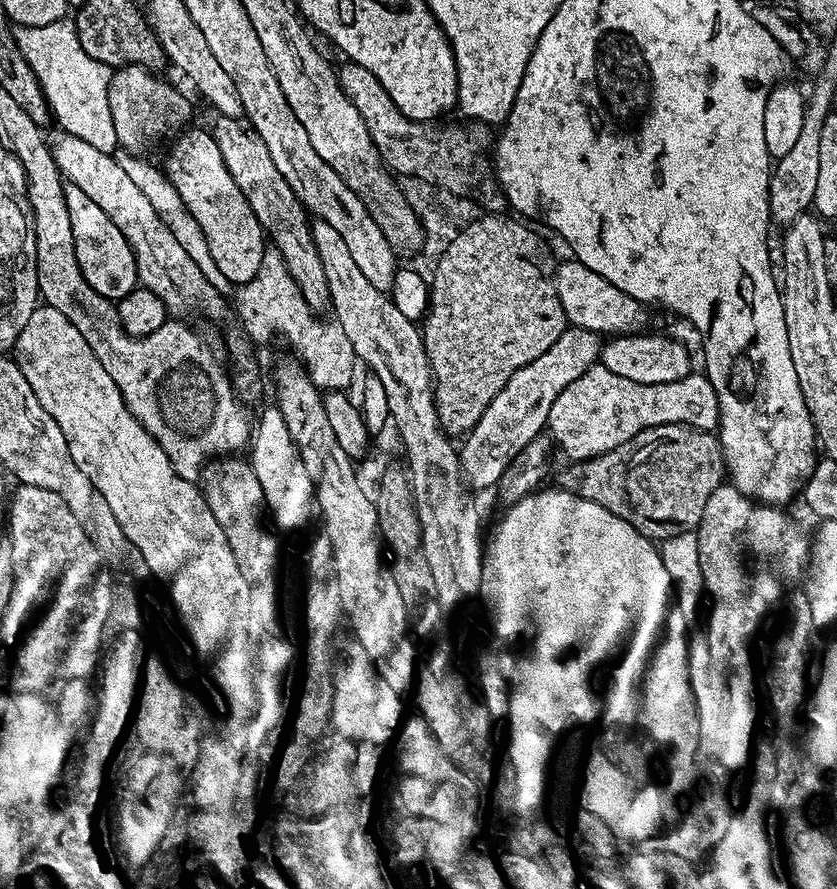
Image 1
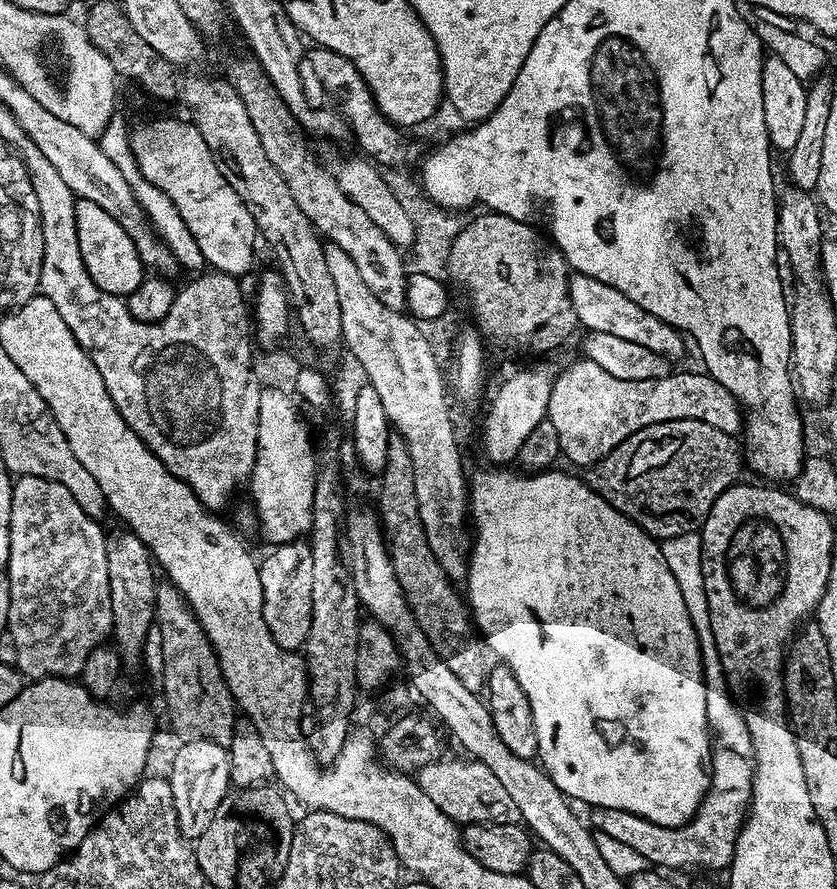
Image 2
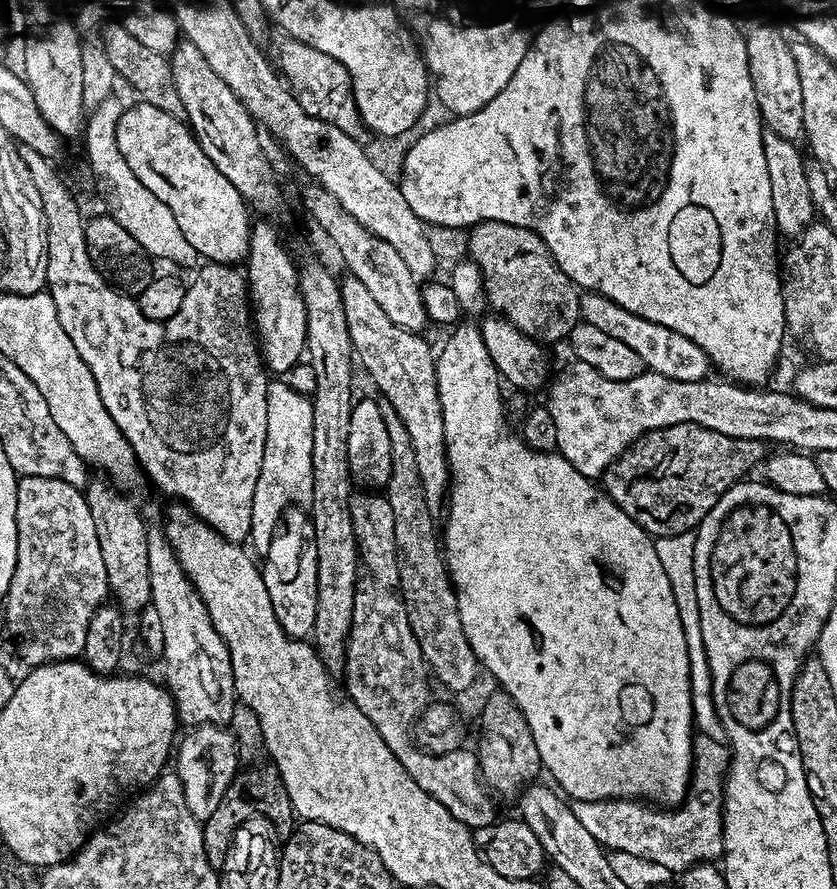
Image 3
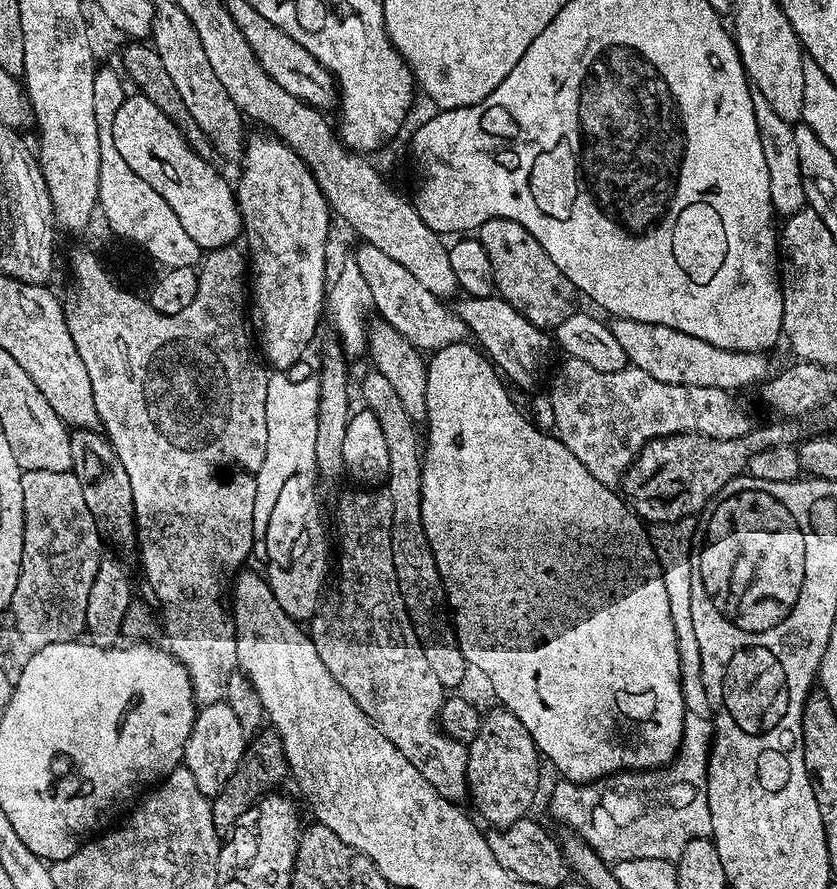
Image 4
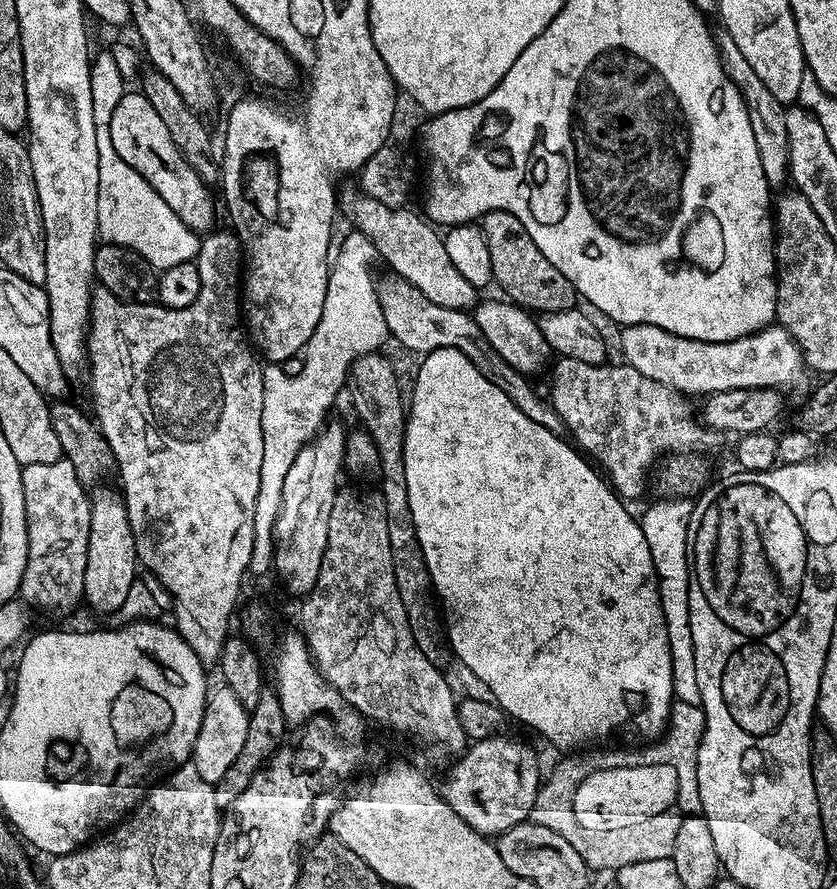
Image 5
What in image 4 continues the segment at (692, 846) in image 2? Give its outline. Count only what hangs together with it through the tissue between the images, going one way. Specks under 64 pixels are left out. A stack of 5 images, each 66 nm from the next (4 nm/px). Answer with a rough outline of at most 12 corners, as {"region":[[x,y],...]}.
{"region":[[711,719],[671,766],[559,781],[552,812],[603,860],[675,862],[712,834]]}

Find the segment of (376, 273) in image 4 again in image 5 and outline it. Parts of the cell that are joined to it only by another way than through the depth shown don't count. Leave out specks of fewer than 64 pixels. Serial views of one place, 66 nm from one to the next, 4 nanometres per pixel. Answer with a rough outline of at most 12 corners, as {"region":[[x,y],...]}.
{"region":[[395,274],[379,281],[388,335],[419,354],[462,350],[526,418],[564,422],[502,362],[467,311],[430,302]]}

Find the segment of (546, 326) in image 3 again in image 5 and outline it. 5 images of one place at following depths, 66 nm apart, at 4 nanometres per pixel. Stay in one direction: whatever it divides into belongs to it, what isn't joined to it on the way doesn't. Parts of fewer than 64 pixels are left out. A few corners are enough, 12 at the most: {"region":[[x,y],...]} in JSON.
{"region":[[509,212],[482,218],[492,279],[536,314],[577,307],[576,287]]}

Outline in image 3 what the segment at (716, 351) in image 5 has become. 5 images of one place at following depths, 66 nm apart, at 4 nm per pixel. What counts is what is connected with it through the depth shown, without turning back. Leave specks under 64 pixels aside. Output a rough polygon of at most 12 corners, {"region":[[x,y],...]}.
{"region":[[581,295],[583,323],[626,342],[647,371],[682,381],[709,375],[693,340]]}

